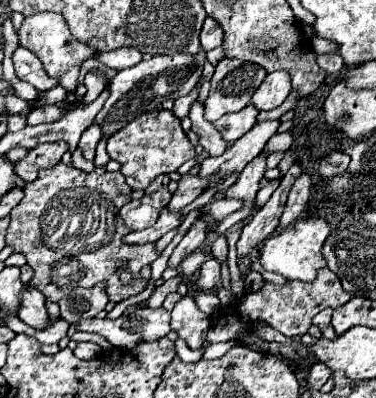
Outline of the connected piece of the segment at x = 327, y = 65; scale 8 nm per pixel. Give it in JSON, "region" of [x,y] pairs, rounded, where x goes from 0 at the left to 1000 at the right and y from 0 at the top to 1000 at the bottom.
{"region":[[[896,133],[843,138],[843,161],[872,186],[902,183],[915,168],[915,153]]]}

